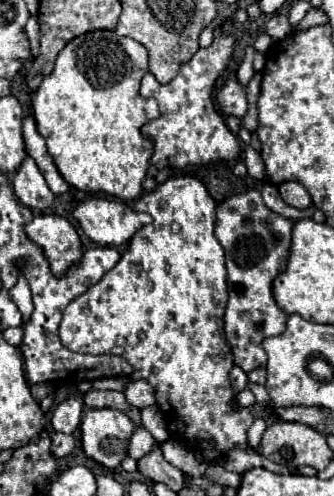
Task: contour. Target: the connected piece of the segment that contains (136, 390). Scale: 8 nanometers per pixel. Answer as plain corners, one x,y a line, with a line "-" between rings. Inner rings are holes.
145,379
131,381
125,391
125,397
133,407
139,407
139,409
143,409
147,405
155,405
155,391

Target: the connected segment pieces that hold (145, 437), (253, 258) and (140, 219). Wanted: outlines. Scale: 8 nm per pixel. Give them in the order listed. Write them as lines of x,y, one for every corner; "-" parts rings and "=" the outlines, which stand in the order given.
137,427
135,433
133,433
133,437
131,437
131,443
129,443
129,457
141,459
141,457
145,457
153,447
155,447
153,435
151,435
145,427
=
255,189
233,195
217,205
215,237
225,249
229,293
223,329
231,345
233,361
245,373
267,363
267,353
261,347
261,341
285,331
287,313
283,313
273,299
273,281
281,271
287,269
293,225
295,221
269,211
261,199
261,193
=
89,199
73,215
89,239
109,247
129,243
151,221
149,213
137,213
131,205
109,199

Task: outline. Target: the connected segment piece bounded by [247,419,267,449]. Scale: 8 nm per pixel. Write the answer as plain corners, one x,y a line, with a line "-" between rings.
255,419
255,423
253,423
251,429
247,431
247,435
249,435
249,445
251,445
253,449
259,447
259,441
261,441
261,435
263,435
265,427
267,427
267,423
265,423
263,419

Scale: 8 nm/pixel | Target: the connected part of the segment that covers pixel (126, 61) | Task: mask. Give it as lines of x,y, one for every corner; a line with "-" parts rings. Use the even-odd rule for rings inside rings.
89,31
89,33
79,35
79,37
75,37
73,41
69,41
69,43
65,45
65,49
59,53
59,57
57,57
57,61
55,61
53,73
43,79
43,83
39,85
39,89
37,89
37,93
35,93
35,97
33,97
33,119
35,119
35,123
37,123
37,131
39,131
39,133
45,137
45,141
47,141
47,149
49,149
51,157
53,157
53,161
55,161
59,173
63,175
63,179
65,179
71,187
75,187
75,189
79,189
79,191
95,191
95,193
101,191
101,193
113,195
113,197
123,199
123,201
135,201
135,199
141,195
141,183
143,183
143,179
145,179
145,175
147,175
149,159
151,159
151,155
153,155
153,143
151,143
149,137
143,135
141,127
143,127
147,121
161,117
161,111
157,109
155,99
143,99
143,97
139,95
139,85
141,85
141,79
143,79
143,75
145,75
147,71
149,71
149,67
147,67
147,49
145,49
141,43
137,43
135,39
131,39
131,37
119,37
115,31

